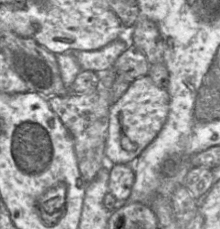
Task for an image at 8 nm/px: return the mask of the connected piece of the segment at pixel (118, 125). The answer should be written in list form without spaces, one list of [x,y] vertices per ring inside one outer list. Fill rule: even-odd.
[[[148,75],[134,79],[124,94],[109,108],[109,127],[105,156],[114,164],[135,160],[154,140],[163,127],[169,112],[169,94],[158,87]]]

